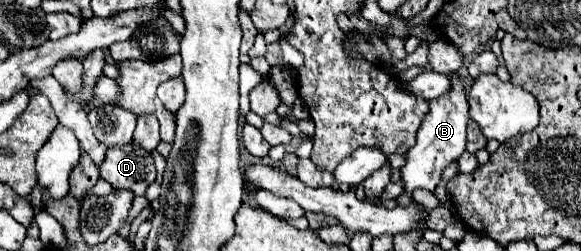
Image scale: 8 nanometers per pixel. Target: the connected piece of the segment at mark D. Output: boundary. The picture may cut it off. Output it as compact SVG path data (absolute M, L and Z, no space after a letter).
M126 144L108 148L104 162L100 164L100 176L112 184L112 188L132 190L142 196L154 182L156 170L150 152L140 146Z

